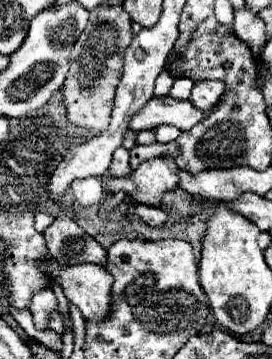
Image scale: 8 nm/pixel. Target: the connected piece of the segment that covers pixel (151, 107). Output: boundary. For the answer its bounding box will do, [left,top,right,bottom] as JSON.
[129,95,209,131]

